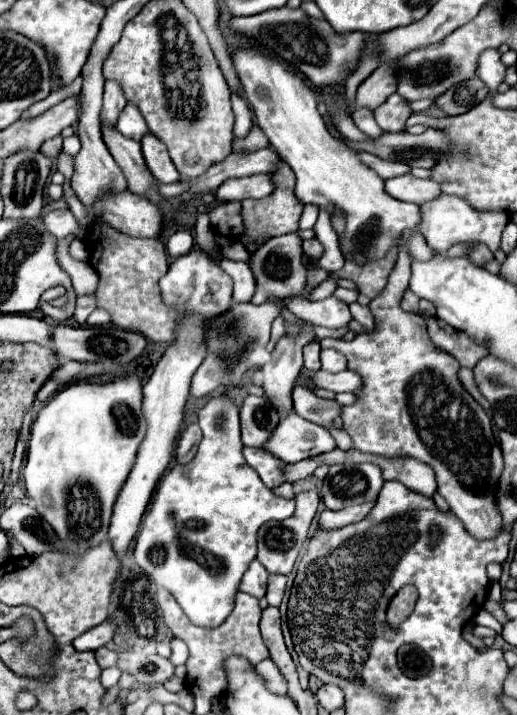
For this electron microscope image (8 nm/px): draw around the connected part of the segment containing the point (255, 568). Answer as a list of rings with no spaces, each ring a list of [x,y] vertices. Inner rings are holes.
[[[253,560],[249,570],[243,574],[239,590],[253,594],[255,598],[263,598],[265,590],[267,590],[267,576],[269,576],[269,572],[257,560]]]

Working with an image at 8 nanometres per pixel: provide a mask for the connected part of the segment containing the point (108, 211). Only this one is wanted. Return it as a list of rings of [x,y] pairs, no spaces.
[[[129,190],[115,196],[105,196],[97,204],[97,210],[113,228],[129,236],[159,238],[163,228],[163,212]]]

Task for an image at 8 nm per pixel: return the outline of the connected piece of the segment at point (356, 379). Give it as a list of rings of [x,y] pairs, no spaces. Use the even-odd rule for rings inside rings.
[[[343,370],[339,374],[329,374],[329,372],[315,372],[311,376],[313,384],[325,390],[333,390],[333,392],[357,392],[363,386],[363,380],[357,372],[353,370]]]

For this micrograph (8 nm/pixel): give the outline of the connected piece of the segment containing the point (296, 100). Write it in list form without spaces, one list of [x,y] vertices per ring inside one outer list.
[[[254,45],[241,48],[233,56],[237,76],[245,88],[245,98],[253,110],[257,110],[257,124],[267,134],[281,160],[291,166],[297,176],[297,198],[307,204],[329,206],[331,214],[343,214],[347,230],[341,236],[341,248],[351,252],[359,264],[379,260],[387,254],[389,246],[399,244],[399,236],[405,228],[413,230],[409,242],[409,254],[415,260],[429,260],[435,250],[429,248],[423,236],[417,232],[419,206],[399,202],[383,188],[385,180],[379,180],[371,168],[367,168],[355,150],[341,140],[333,138],[317,112],[317,92],[305,78],[281,62],[265,58]]]

